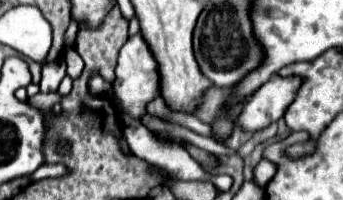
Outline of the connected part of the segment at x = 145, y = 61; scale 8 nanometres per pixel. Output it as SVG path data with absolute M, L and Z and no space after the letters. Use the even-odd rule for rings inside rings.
M138 35L130 37L124 47L120 49L115 68L115 80L112 83L112 91L118 102L120 110L124 113L130 113L134 119L140 119L140 115L146 113L146 103L152 101L160 93L160 77L156 71L156 61L152 59L152 53L144 39Z

